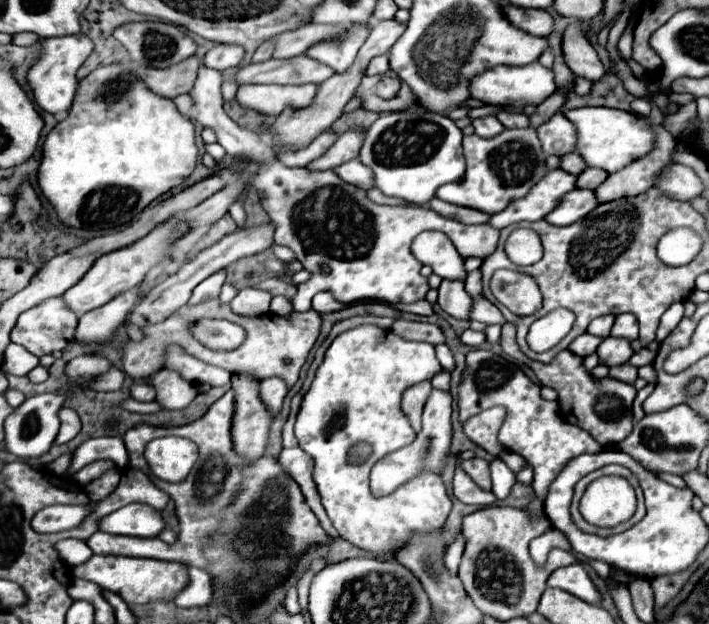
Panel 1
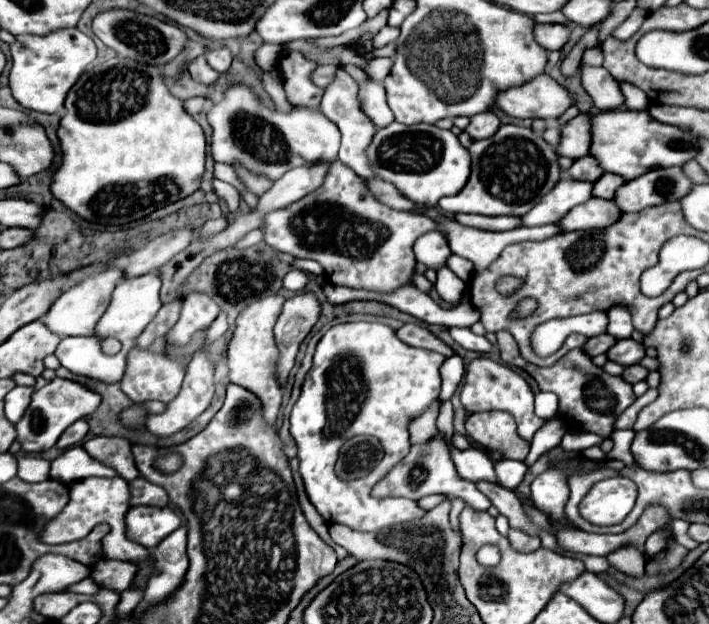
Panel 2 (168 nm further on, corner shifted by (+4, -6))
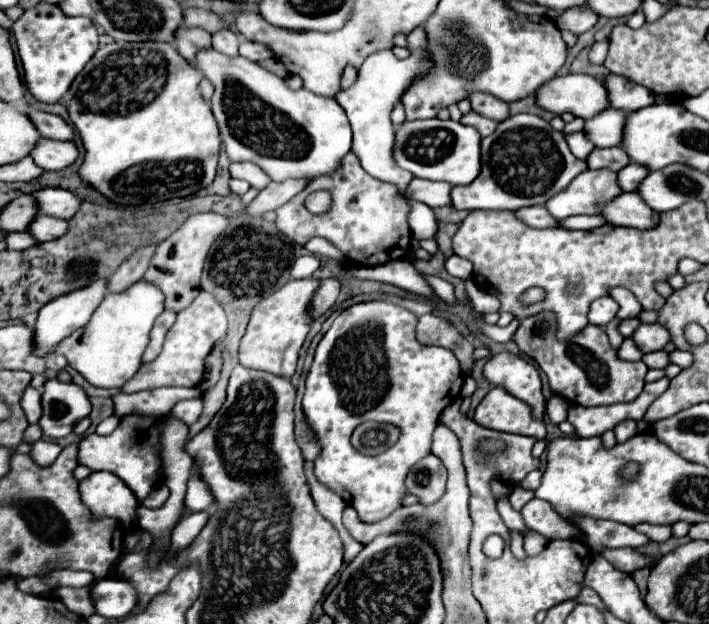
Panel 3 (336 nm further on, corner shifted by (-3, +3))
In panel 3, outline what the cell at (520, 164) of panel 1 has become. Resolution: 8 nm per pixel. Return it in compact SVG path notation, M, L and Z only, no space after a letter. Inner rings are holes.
M514 114L502 120L496 130L482 138L482 170L468 186L452 188L452 206L456 210L518 210L524 206L544 204L548 198L564 190L588 166L580 162L564 140L562 132L550 128L548 122L536 114Z

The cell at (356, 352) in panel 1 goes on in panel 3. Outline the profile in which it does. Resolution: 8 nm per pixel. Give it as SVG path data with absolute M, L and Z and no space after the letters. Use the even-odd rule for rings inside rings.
M386 300L354 304L348 310L340 312L332 328L320 340L312 368L306 376L302 410L320 446L320 454L314 460L314 476L320 484L350 502L362 522L378 522L402 506L402 500L408 494L404 480L410 464L416 464L420 458L430 454L430 436L440 420L440 412L446 408L446 404L454 402L460 396L460 388L464 382L460 362L450 350L424 346L416 340L416 322L418 318L412 312ZM368 420L390 422L400 430L400 438L392 446L392 450L374 458L358 454L348 438L348 422Z

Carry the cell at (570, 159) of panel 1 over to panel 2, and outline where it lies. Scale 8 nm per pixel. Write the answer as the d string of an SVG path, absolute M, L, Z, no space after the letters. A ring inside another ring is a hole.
M593 155L575 159L575 163L573 163L571 169L569 169L569 175L571 175L573 179L579 179L579 181L591 181L591 183L595 183L603 173L605 173L603 167L599 165L599 161L597 161Z

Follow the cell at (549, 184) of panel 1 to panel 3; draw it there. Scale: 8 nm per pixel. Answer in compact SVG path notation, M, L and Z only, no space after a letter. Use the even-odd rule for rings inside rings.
M584 170L578 174L568 188L548 200L544 206L556 218L562 220L574 214L598 214L602 204L618 196L616 172L612 170Z

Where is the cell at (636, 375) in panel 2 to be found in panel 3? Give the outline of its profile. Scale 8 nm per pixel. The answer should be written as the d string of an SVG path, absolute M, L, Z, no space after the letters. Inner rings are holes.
M660 350L660 352L648 352L648 354L644 354L642 362L644 362L648 368L666 368L670 360L668 360L668 354Z

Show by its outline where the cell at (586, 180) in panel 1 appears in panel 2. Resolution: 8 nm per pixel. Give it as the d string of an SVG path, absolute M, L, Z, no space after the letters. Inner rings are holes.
M605 173L599 183L593 187L593 195L595 197L605 197L605 199L613 199L615 191L625 183L625 179L621 175L615 173Z

